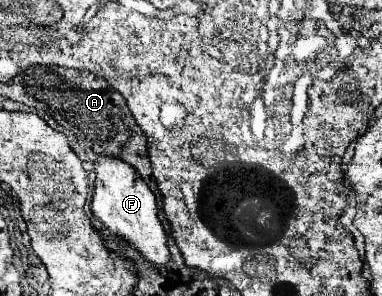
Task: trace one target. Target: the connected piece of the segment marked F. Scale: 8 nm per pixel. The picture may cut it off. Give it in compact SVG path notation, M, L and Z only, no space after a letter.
M100 156L96 162L96 180L94 180L94 196L92 196L92 212L96 218L104 222L104 226L130 242L146 260L154 266L164 266L170 260L170 252L166 246L166 232L158 220L156 196L148 188L140 174L122 160L112 156Z

